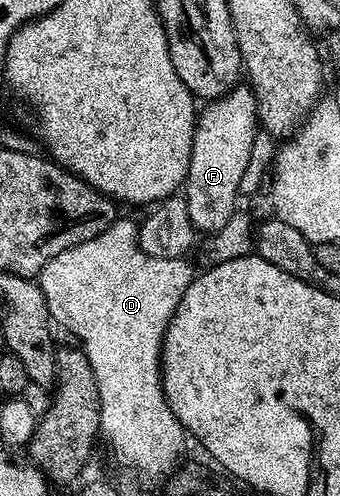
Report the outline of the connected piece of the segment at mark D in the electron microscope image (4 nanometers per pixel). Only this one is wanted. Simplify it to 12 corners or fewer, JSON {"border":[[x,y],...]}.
{"border":[[116,219],[37,275],[93,367],[99,432],[166,478],[163,336],[193,279]]}

